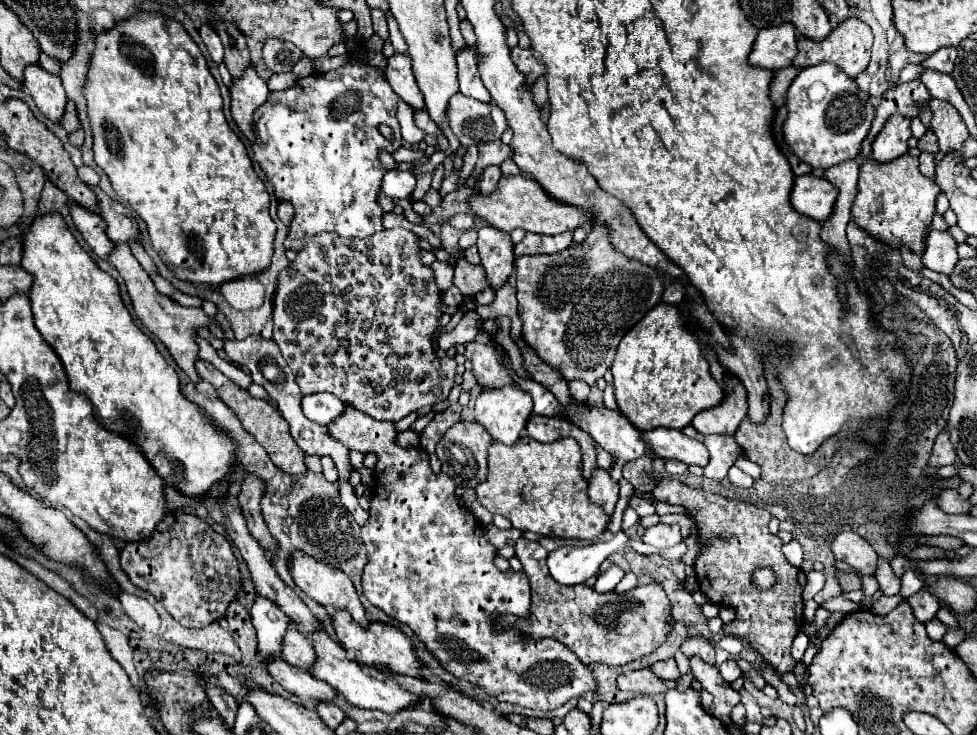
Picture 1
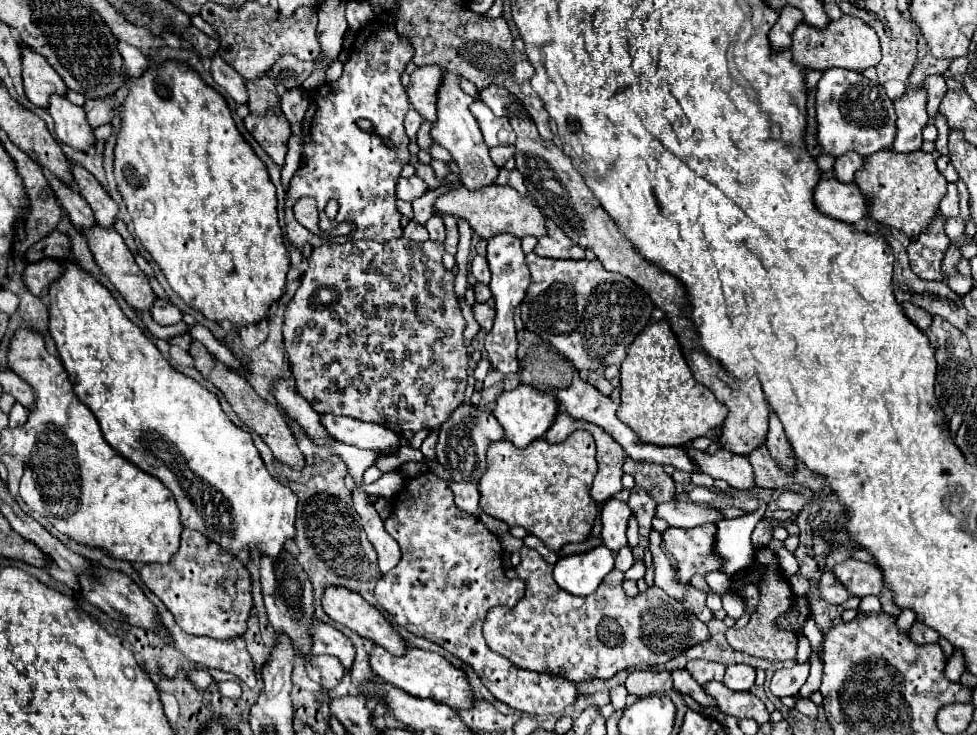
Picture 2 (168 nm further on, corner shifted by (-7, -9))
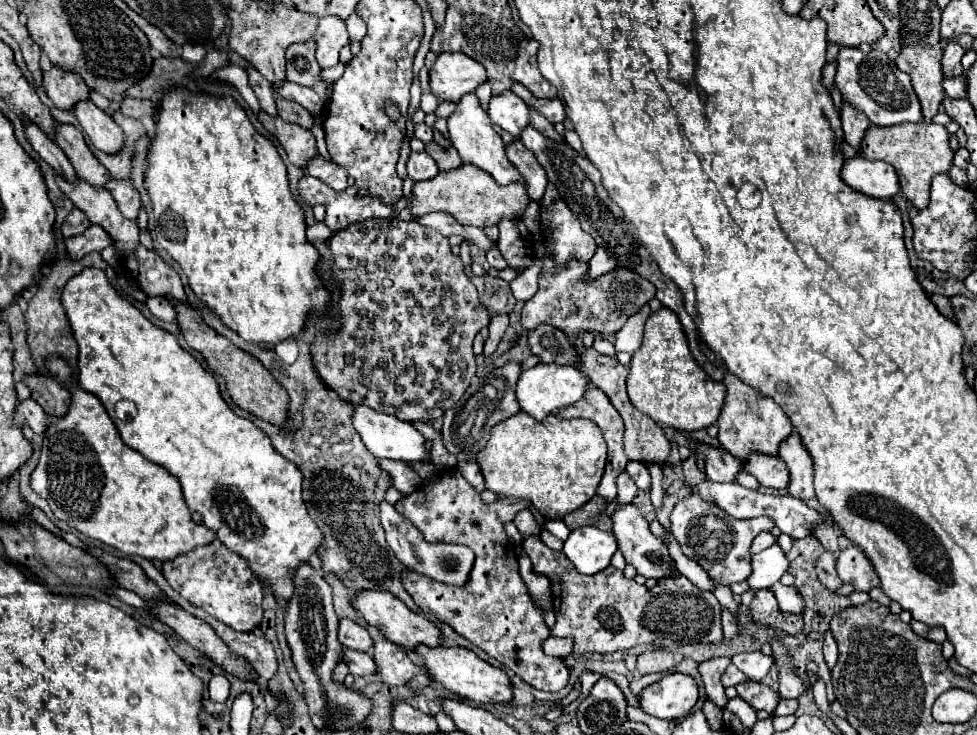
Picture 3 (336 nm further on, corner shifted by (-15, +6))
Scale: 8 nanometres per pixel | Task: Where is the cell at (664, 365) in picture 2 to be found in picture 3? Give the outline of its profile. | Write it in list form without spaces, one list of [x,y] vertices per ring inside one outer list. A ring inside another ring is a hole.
[[[663,306],[647,320],[643,344],[631,358],[627,394],[633,406],[653,418],[657,424],[693,432],[707,428],[717,420],[725,400],[725,386],[711,380],[707,372],[693,360],[679,318],[675,312]]]

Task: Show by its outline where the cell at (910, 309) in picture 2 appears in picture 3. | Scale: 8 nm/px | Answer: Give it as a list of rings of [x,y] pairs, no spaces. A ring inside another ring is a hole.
[[[929,294],[929,298],[931,298],[931,302],[937,306],[937,310],[939,310],[945,318],[953,318],[953,310],[951,310],[949,298],[945,298],[945,296],[941,296],[941,294]]]

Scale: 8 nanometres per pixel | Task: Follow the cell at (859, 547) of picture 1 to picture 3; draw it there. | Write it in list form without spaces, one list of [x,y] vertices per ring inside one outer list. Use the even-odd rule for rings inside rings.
[[[853,544],[841,550],[837,558],[837,572],[845,584],[853,584],[855,590],[869,592],[873,586],[879,586],[879,578],[875,576],[875,568],[871,568],[871,560],[859,552]]]

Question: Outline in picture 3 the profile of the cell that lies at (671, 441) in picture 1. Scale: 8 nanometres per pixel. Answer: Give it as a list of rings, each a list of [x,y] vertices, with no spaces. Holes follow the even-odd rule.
[[[751,456],[751,460],[743,464],[743,470],[767,488],[787,488],[789,484],[789,470],[779,456]]]

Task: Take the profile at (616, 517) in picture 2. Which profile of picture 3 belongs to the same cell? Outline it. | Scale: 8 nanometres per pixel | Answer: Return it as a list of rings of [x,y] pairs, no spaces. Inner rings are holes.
[[[617,504],[613,516],[613,534],[619,542],[619,548],[627,560],[627,564],[633,564],[637,568],[637,572],[645,578],[665,578],[665,576],[673,576],[671,572],[671,556],[667,552],[667,548],[663,546],[661,540],[657,540],[651,530],[649,530],[649,522],[641,516],[639,508],[635,504]]]

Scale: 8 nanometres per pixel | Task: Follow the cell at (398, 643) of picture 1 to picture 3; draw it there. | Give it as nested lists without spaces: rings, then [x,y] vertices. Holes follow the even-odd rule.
[[[415,646],[413,650],[423,658],[423,668],[429,674],[429,678],[439,684],[441,688],[451,690],[453,694],[459,694],[465,700],[473,700],[477,704],[495,704],[495,702],[509,702],[513,698],[509,678],[503,670],[487,664],[481,660],[475,652],[461,648],[461,646]]]

